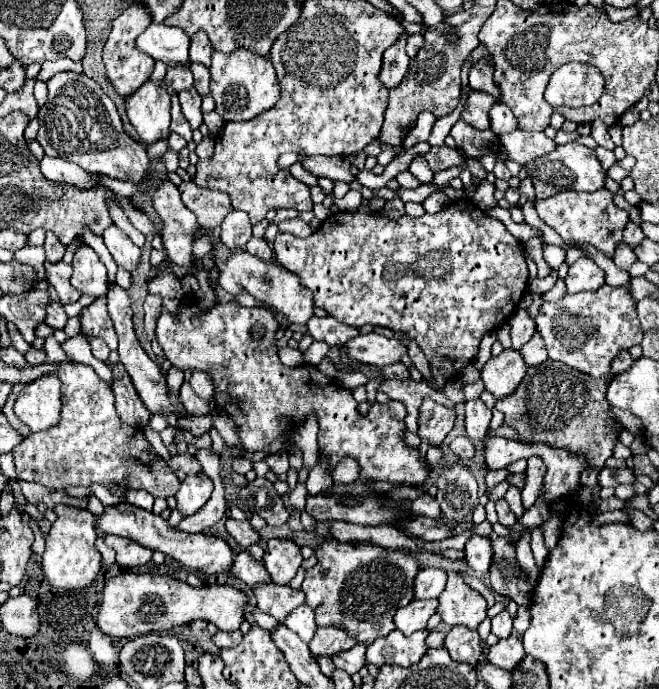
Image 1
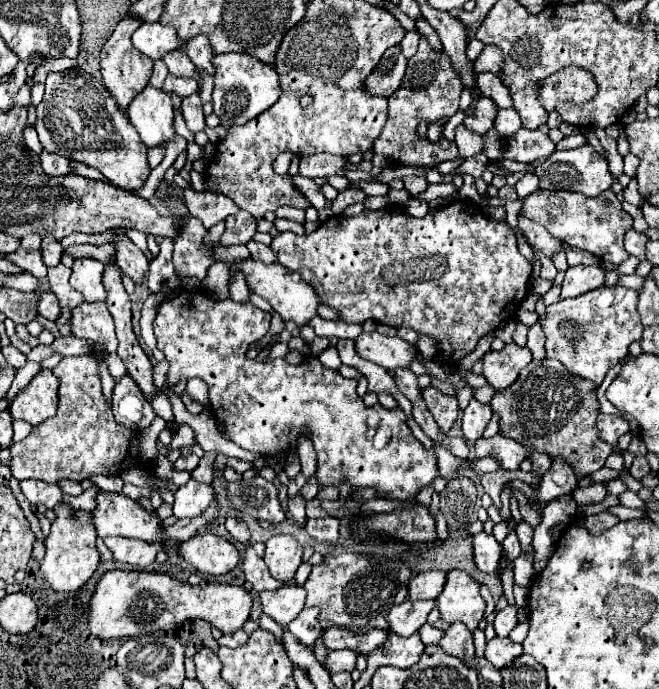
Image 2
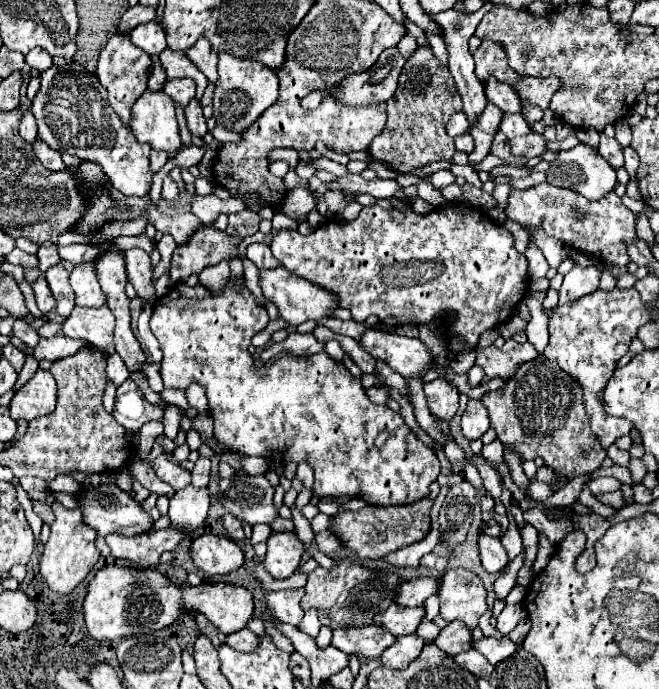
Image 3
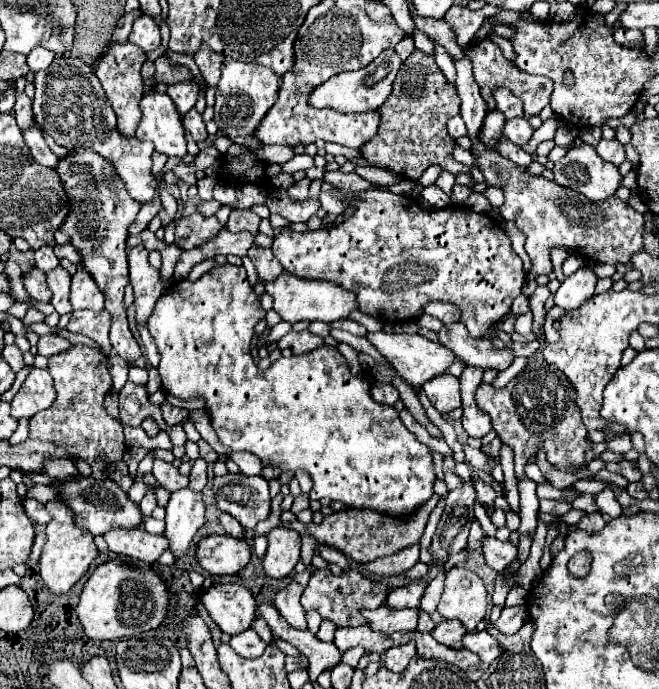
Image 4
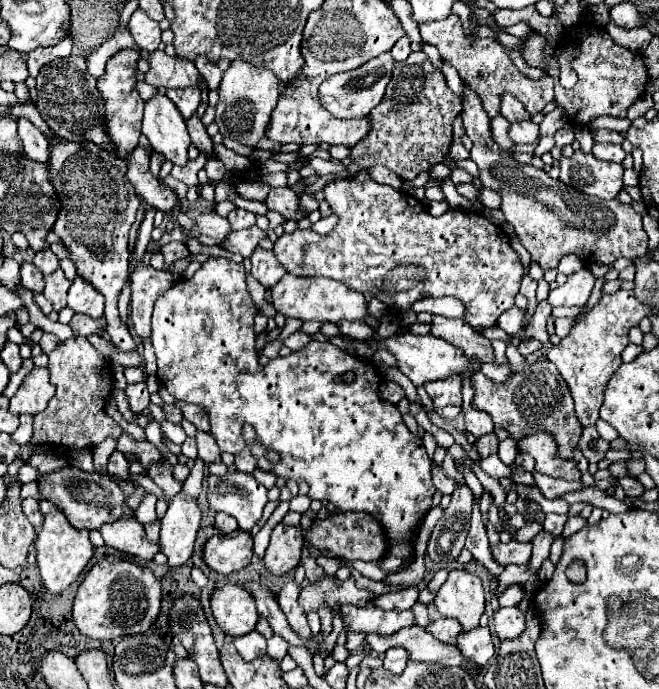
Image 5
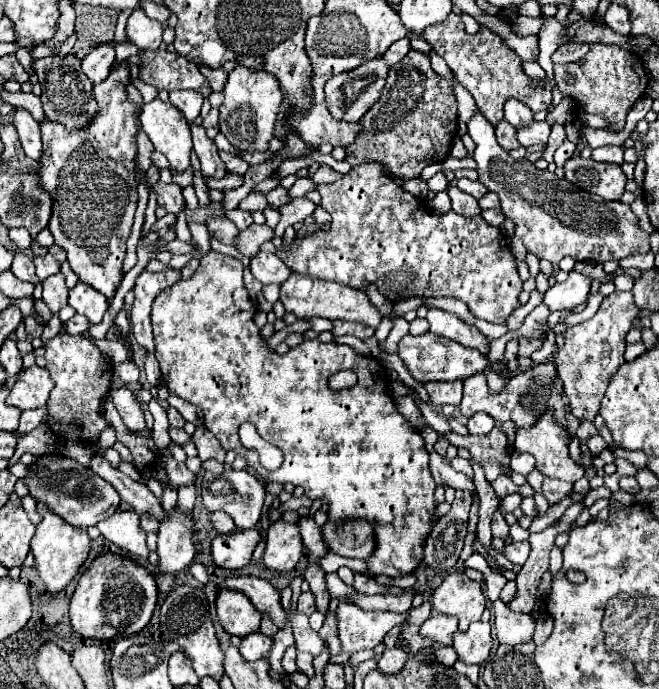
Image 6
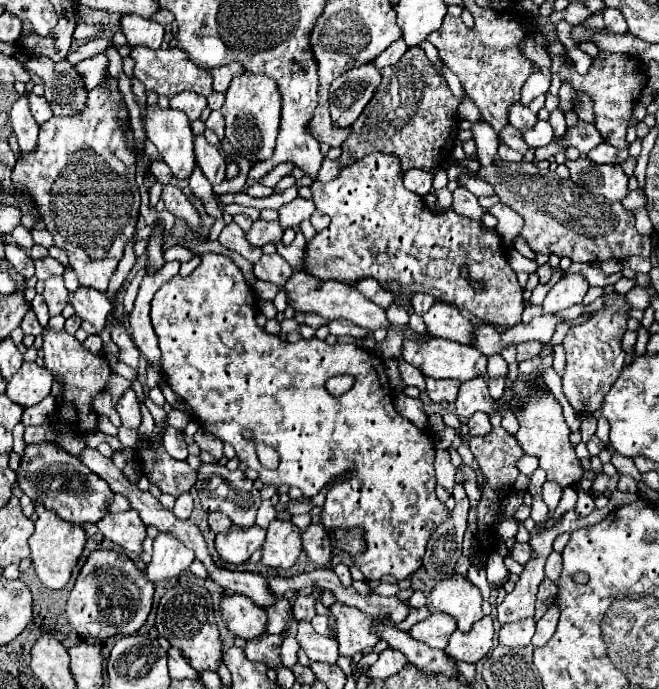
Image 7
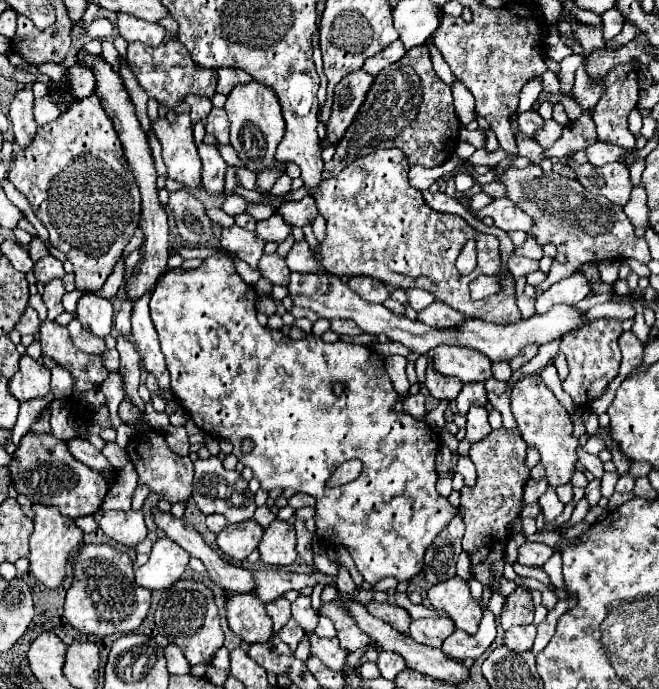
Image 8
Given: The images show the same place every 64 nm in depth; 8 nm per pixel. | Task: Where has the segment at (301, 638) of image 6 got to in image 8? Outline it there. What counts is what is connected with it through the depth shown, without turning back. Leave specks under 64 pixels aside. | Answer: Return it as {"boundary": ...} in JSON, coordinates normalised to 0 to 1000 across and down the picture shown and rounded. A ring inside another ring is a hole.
{"boundary":[[[464,917],[470,932],[470,952],[486,955],[498,970],[522,975],[522,961],[528,946],[522,946],[510,926],[483,926],[476,917]]]}

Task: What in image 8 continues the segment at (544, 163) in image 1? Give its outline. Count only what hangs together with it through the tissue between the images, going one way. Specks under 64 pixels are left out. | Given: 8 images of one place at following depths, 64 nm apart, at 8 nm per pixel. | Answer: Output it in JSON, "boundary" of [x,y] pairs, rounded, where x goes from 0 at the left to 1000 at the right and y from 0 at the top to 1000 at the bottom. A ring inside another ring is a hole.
{"boundary":[[[865,235],[862,241],[871,247],[874,261],[898,282],[910,282],[920,284],[926,293],[947,299],[956,290],[956,279],[959,279],[959,267],[956,267],[956,253],[953,244],[941,235],[929,235],[920,241],[898,241],[895,235],[877,238],[877,235]]]}

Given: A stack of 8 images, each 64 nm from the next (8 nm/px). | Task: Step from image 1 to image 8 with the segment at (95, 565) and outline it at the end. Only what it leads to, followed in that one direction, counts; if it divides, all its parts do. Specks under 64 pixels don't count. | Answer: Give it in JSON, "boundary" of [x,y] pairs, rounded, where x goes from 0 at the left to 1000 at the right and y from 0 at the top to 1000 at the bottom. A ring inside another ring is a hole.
{"boundary":[[[55,734],[52,746],[52,772],[46,778],[46,824],[55,842],[61,842],[67,851],[88,853],[100,839],[100,816],[106,810],[106,801],[124,787],[127,772],[112,761],[112,755],[91,749],[85,737]]]}

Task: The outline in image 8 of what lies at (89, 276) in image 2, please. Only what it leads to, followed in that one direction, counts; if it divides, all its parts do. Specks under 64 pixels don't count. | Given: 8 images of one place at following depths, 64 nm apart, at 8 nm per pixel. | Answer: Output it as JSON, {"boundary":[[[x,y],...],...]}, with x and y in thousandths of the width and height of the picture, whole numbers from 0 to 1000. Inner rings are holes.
{"boundary":[[[124,424],[115,444],[115,462],[134,470],[140,485],[158,491],[167,485],[170,473],[170,438],[146,430],[143,424]]]}

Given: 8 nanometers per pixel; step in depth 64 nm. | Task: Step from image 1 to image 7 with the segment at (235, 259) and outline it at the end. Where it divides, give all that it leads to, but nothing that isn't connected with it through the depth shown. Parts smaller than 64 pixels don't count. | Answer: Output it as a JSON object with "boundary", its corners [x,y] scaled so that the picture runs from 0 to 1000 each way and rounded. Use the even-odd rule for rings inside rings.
{"boundary":[[[446,395],[440,401],[440,406],[434,409],[431,415],[434,421],[434,433],[437,433],[437,441],[449,450],[449,453],[476,453],[495,464],[510,464],[510,462],[522,462],[522,464],[531,464],[549,476],[558,476],[561,482],[574,479],[574,476],[592,476],[592,467],[586,462],[586,453],[571,444],[568,438],[555,435],[537,415],[531,412],[516,412],[516,409],[489,409],[489,406],[480,406],[476,401],[464,398],[464,395]]]}

